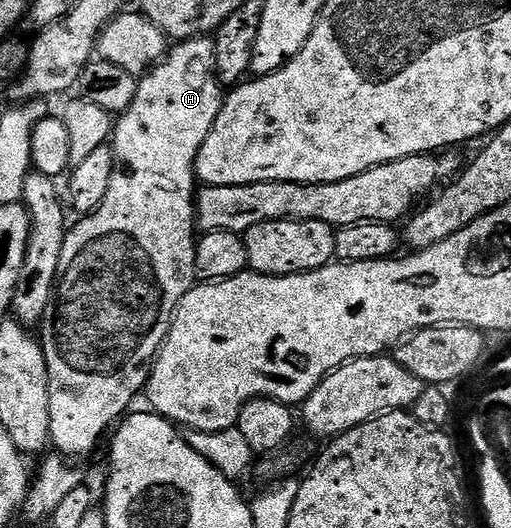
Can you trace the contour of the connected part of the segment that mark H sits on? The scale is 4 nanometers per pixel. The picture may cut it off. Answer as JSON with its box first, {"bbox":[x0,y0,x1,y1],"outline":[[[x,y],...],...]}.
{"bbox":[39,36,223,458],"outline":[[[197,36],[194,40],[182,40],[168,49],[167,55],[160,64],[153,65],[144,76],[137,81],[137,93],[131,106],[116,117],[111,137],[111,147],[115,166],[111,174],[111,186],[107,186],[107,198],[95,211],[82,215],[77,225],[70,227],[65,234],[63,254],[59,258],[59,274],[57,287],[53,294],[53,303],[45,312],[45,319],[39,325],[39,339],[45,349],[45,361],[49,371],[49,393],[51,394],[51,430],[49,439],[52,447],[66,458],[81,456],[89,452],[101,440],[105,431],[108,433],[130,411],[129,403],[143,389],[149,379],[149,369],[157,359],[157,351],[167,338],[169,327],[173,321],[179,302],[198,283],[195,270],[195,250],[198,237],[195,233],[195,165],[197,155],[215,122],[219,118],[219,110],[223,99],[223,85],[217,79],[215,66],[215,43],[209,36]]]}

